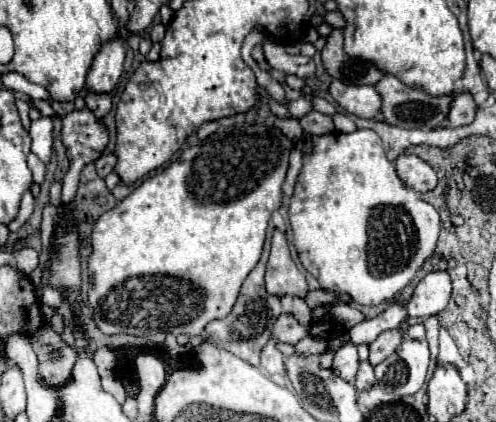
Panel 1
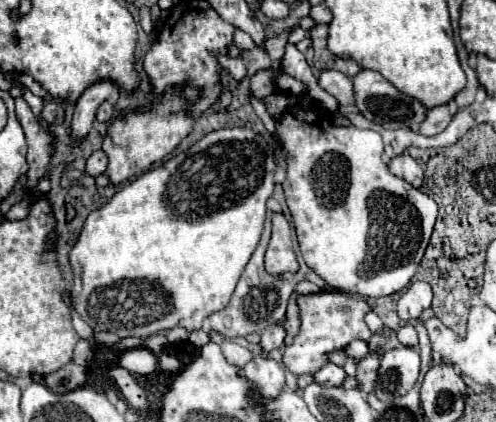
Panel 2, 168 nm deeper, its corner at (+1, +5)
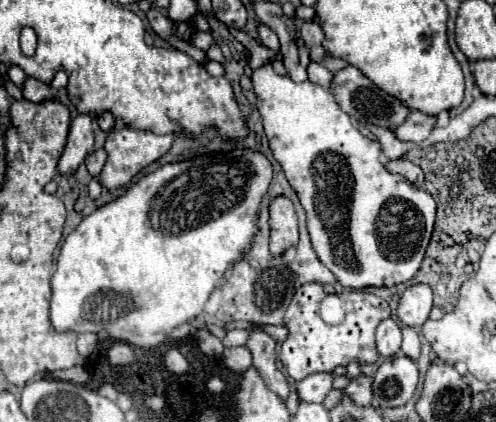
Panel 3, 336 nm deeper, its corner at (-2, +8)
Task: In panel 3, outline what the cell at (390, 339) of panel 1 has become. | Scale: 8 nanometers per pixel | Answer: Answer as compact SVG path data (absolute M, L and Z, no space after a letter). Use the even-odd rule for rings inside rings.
M358 376L354 378L346 388L344 388L344 396L352 398L352 402L356 406L370 406L372 402L372 380L366 376Z

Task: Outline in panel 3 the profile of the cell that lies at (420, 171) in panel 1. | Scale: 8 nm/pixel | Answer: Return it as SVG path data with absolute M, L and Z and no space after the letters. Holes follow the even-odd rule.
M406 158L386 162L386 170L388 170L388 172L402 174L402 176L404 176L406 180L410 180L410 182L418 182L418 178L420 178L420 174L422 174L422 170L420 170L416 164L412 164L410 160L406 160Z

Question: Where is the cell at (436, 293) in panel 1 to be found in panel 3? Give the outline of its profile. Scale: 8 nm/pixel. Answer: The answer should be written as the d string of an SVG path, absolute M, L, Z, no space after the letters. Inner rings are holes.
M414 284L406 288L406 292L402 294L396 312L404 326L416 328L428 320L430 310L432 310L432 290L428 288L428 284Z

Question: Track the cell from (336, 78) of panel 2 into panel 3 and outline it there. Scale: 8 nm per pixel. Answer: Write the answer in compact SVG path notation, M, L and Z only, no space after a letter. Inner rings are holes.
M310 62L310 66L308 66L308 80L310 80L310 82L328 88L328 84L332 82L332 76L334 76L334 74L332 74L330 70L326 70L324 66L320 66L320 64L316 64L316 62Z

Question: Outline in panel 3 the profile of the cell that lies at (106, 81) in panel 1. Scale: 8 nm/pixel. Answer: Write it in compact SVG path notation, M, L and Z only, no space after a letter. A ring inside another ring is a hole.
M80 114L70 124L70 134L66 148L58 162L58 172L62 176L70 176L78 170L78 166L84 162L86 154L94 146L94 134L92 134L92 118L86 114Z

